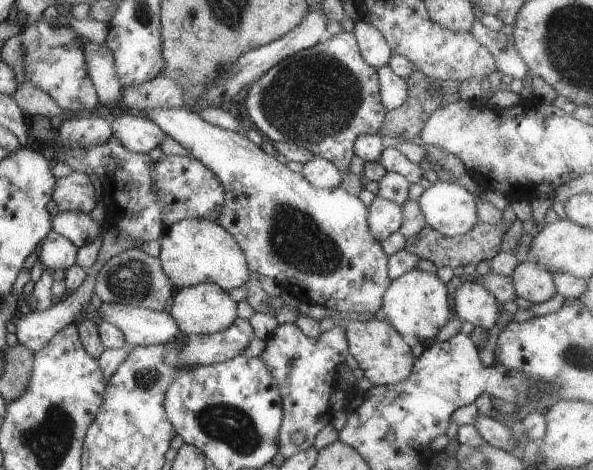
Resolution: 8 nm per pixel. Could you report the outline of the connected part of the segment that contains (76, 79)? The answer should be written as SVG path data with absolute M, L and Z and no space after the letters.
M41 16L37 22L24 26L21 32L23 44L23 62L25 62L25 80L33 86L45 90L62 110L81 112L81 110L99 110L99 99L84 60L79 34L64 20L53 24Z

